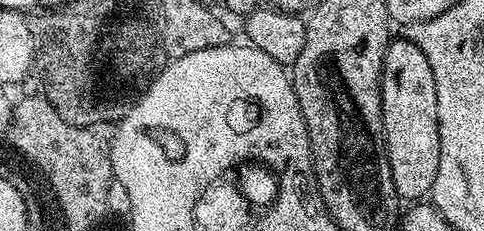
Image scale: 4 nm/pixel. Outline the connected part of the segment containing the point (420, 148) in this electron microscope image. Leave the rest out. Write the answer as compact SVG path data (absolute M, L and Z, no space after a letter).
M398 36L389 43L381 69L381 107L387 160L391 164L391 180L395 180L398 199L424 199L435 184L435 172L439 172L439 120L435 96L435 72L431 72L427 56L410 38Z

